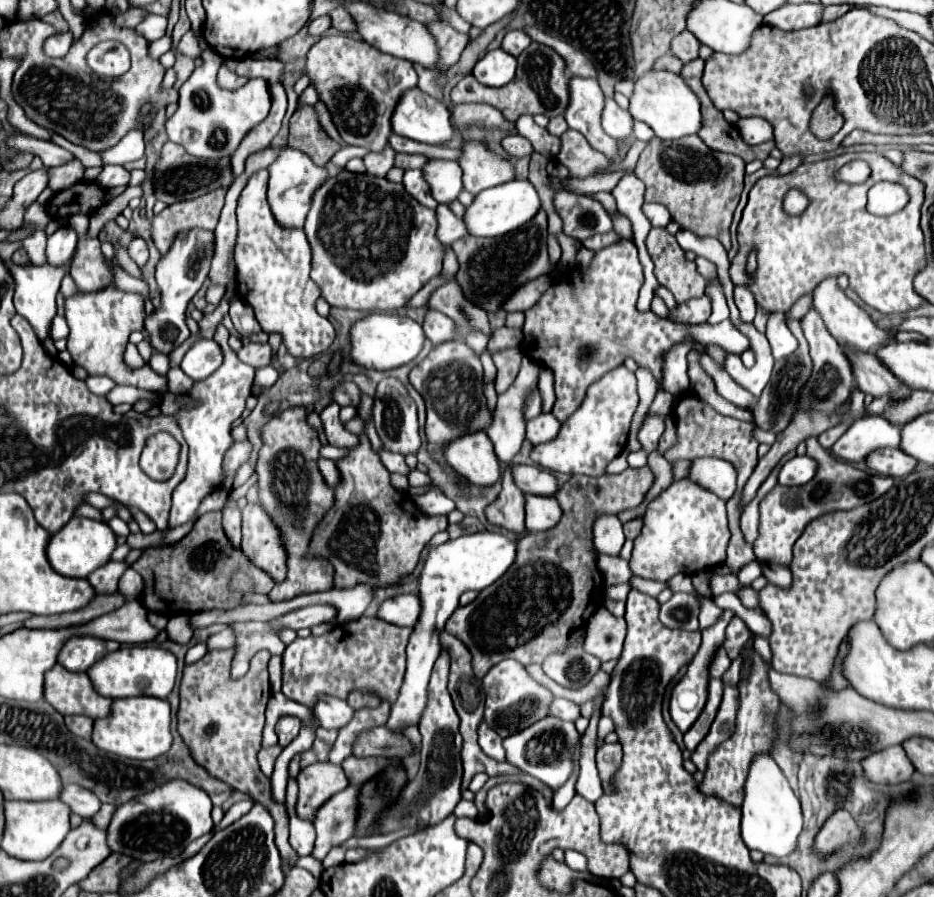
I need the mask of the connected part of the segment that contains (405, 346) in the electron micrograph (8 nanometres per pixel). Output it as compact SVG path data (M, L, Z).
M369 313L351 325L349 341L351 341L349 357L355 365L361 365L365 369L387 371L413 361L423 349L425 333L423 327L409 317L395 313Z

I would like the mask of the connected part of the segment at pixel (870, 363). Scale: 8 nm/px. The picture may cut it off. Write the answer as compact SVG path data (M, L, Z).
M849 353L851 369L855 369L855 381L863 393L873 397L881 397L891 393L891 399L903 399L911 393L911 389L901 383L879 359L875 353Z

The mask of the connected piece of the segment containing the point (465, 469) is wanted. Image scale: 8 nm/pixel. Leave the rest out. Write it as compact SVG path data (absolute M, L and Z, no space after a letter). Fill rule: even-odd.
M485 431L463 435L443 449L445 461L475 485L493 485L499 479L499 461Z

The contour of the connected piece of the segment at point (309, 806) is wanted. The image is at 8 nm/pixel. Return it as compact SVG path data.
M313 763L297 775L299 797L295 805L295 813L299 819L313 821L317 809L329 801L335 793L343 791L349 781L341 769L341 765L333 763Z

